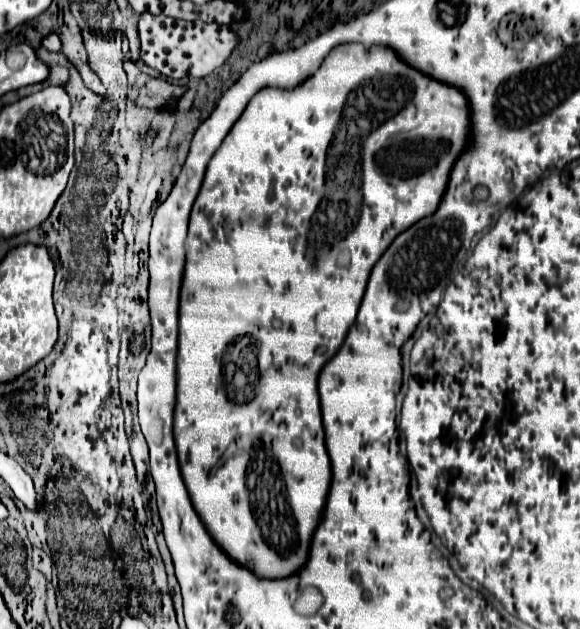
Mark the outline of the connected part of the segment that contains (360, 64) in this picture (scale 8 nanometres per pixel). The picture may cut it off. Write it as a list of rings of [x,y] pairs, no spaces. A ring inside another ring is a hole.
[[[343,44],[333,48],[319,70],[299,86],[267,86],[265,90],[259,90],[207,164],[201,192],[191,210],[187,234],[187,254],[179,300],[181,348],[177,352],[177,406],[173,436],[183,482],[191,494],[191,502],[195,502],[195,512],[199,518],[203,518],[207,530],[211,530],[211,538],[215,538],[215,544],[223,550],[223,554],[229,554],[233,562],[239,562],[239,566],[247,566],[257,578],[283,580],[295,576],[309,560],[311,540],[323,518],[325,500],[331,488],[331,460],[325,450],[317,376],[325,362],[335,356],[351,324],[355,322],[359,302],[365,294],[375,262],[383,256],[399,232],[407,230],[407,226],[417,222],[417,218],[435,214],[439,208],[455,162],[471,146],[469,114],[469,98],[463,94],[463,90],[415,70],[389,46],[365,48],[359,44]],[[247,336],[257,342],[257,358],[247,356]]]

